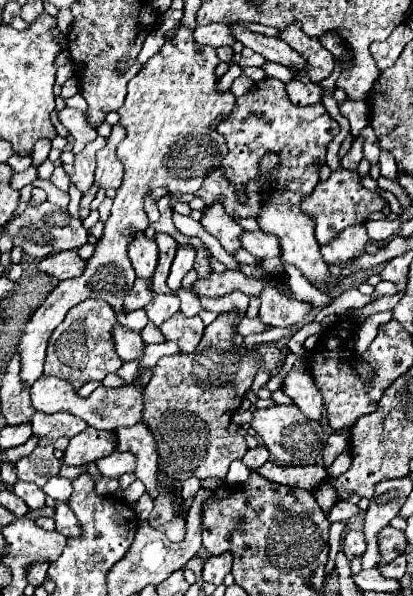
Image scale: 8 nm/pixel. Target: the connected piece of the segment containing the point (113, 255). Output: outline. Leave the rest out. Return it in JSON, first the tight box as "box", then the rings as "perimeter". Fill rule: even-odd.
{"box":[17,25,235,387],"perimeter":[[[181,25],[175,39],[167,41],[159,53],[155,53],[129,81],[125,105],[117,111],[121,115],[121,125],[127,129],[127,137],[117,147],[117,157],[125,165],[123,185],[117,189],[111,215],[105,221],[103,239],[95,245],[95,255],[89,259],[83,275],[59,281],[59,285],[49,293],[49,297],[25,325],[17,345],[21,357],[21,379],[25,387],[31,387],[31,383],[41,377],[47,341],[71,307],[89,298],[107,301],[109,305],[113,303],[111,307],[115,307],[115,301],[123,305],[123,297],[137,277],[127,257],[127,245],[133,239],[133,231],[145,231],[149,227],[149,219],[143,211],[145,193],[157,187],[195,193],[203,179],[211,171],[219,169],[223,155],[227,155],[227,147],[223,135],[213,131],[211,123],[217,115],[231,113],[235,107],[235,97],[231,91],[223,95],[217,91],[217,65],[219,59],[215,55],[215,47],[195,43],[193,31]],[[181,137],[191,137],[191,143],[177,143]],[[173,155],[181,157],[173,159]]]}

